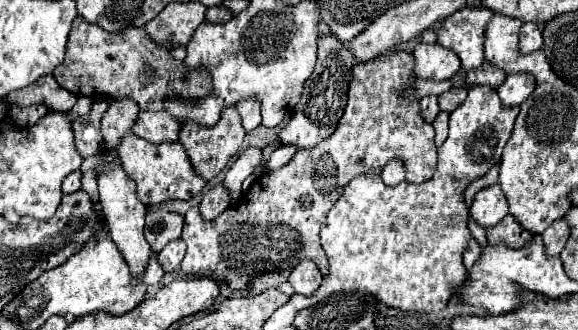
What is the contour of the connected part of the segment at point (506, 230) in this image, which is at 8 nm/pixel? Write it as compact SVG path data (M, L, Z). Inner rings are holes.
M507 215L497 225L487 229L487 241L489 243L509 243L509 247L523 247L531 239L529 231L521 231L517 221Z

